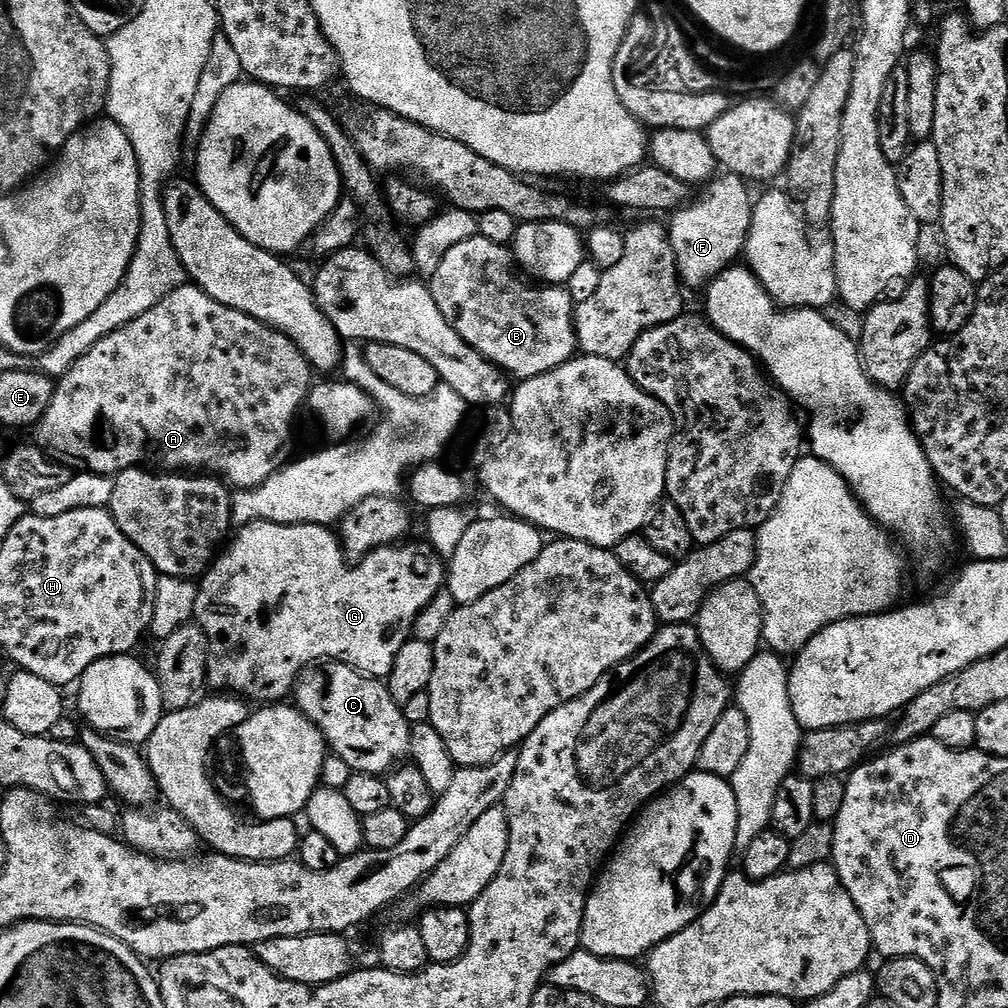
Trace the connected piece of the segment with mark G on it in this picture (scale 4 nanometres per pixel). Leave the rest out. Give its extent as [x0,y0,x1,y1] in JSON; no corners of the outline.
[196,520,446,702]

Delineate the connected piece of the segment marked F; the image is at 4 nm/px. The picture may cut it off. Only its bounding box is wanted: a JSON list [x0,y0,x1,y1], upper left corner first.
[667,174,754,289]

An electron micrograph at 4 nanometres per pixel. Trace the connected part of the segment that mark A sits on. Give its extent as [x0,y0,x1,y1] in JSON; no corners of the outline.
[34,282,314,490]

